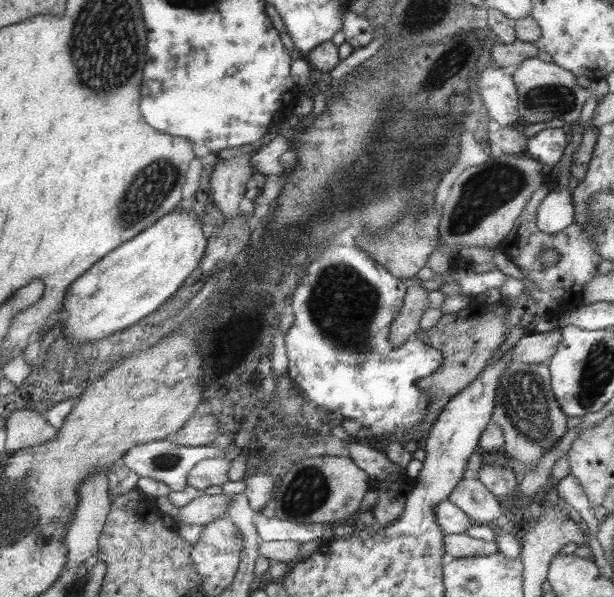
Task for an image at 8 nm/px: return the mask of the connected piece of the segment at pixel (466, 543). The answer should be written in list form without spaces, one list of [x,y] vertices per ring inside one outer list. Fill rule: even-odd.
[[[465,533],[446,534],[444,535],[444,551],[445,554],[441,558],[443,567],[459,558],[496,554],[497,546],[494,542],[472,539]]]

